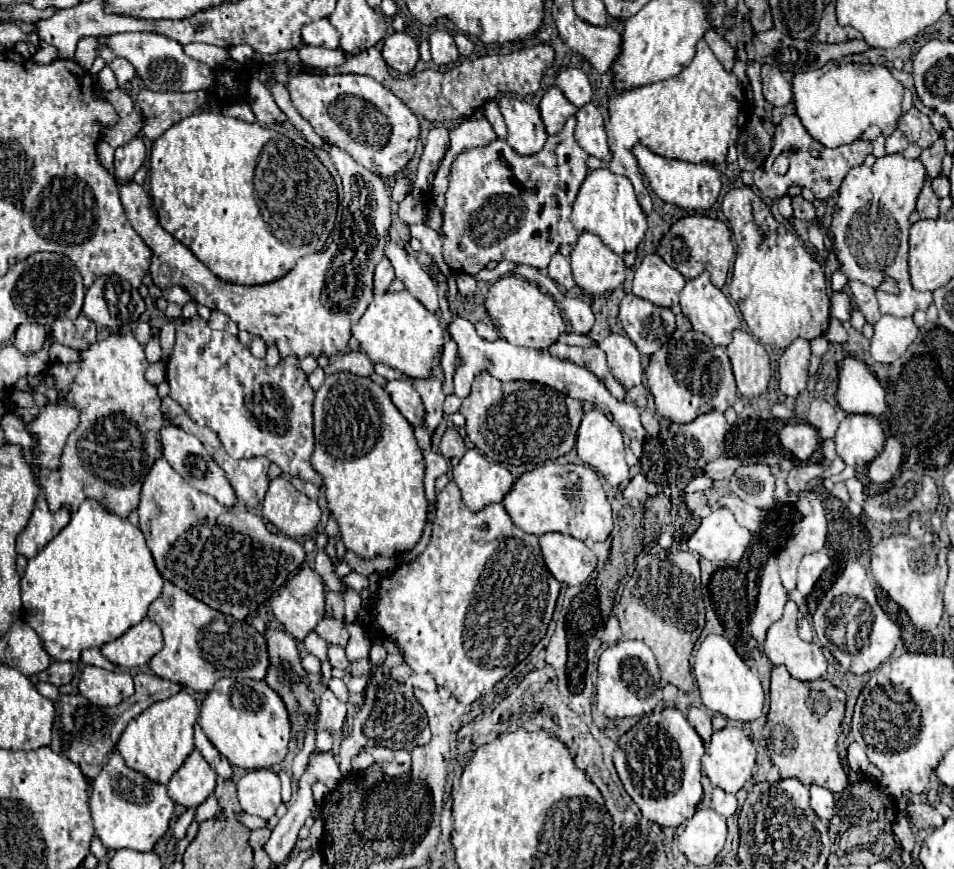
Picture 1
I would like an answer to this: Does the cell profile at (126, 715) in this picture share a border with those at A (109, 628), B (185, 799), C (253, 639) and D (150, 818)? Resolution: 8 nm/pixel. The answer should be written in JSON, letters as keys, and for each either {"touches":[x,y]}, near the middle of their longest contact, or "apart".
{"A":"apart","B":"apart","C":{"touches":[169,680]},"D":{"touches":[104,766]}}

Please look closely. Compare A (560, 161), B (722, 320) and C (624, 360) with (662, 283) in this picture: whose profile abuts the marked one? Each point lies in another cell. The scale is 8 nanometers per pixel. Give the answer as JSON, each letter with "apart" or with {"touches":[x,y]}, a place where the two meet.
{"A":"apart","B":{"touches":[679,292]},"C":"apart"}

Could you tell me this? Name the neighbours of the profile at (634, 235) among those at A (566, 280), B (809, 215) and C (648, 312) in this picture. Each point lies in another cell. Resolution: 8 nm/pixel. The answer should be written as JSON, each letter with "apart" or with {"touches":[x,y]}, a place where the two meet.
{"A":"apart","B":"apart","C":"apart"}

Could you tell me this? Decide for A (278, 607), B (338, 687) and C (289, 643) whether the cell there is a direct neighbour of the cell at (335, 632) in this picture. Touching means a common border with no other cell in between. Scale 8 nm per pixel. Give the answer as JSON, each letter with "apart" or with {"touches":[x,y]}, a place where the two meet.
{"A":{"touches":[318,622]},"B":"apart","C":"apart"}

